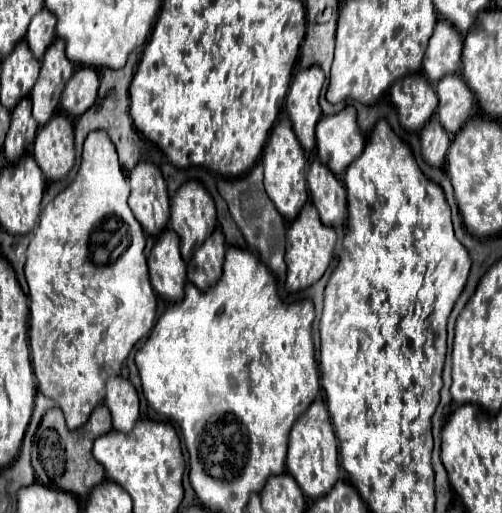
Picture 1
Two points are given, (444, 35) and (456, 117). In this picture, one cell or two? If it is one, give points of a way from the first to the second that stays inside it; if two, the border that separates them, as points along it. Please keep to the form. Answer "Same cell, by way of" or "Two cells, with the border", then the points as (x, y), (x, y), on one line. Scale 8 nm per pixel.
Two cells, with the border (434, 86), (436, 85), (436, 82), (439, 82), (445, 75), (460, 73)

